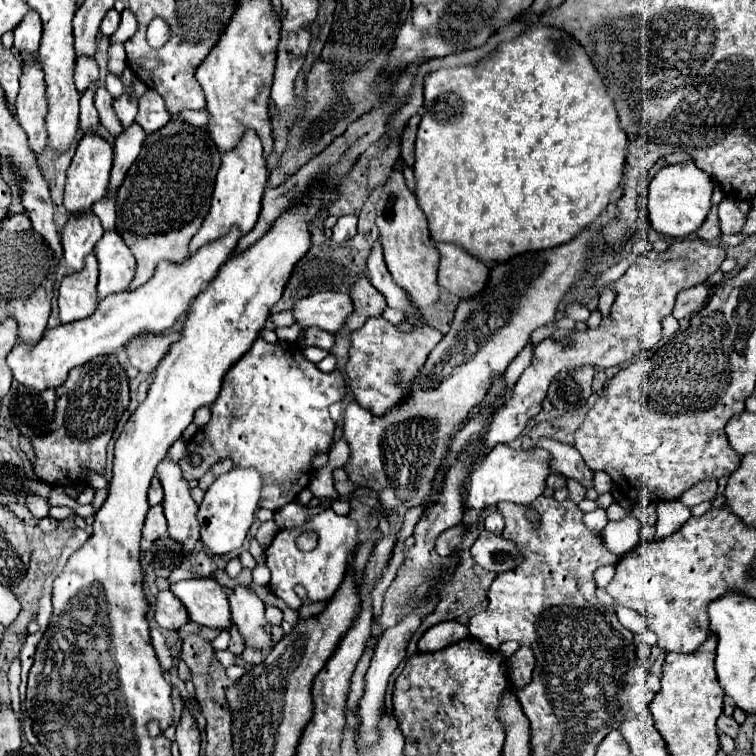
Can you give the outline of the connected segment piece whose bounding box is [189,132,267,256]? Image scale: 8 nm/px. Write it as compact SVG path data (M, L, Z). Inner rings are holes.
M245 132L245 136L241 138L241 144L237 144L237 150L227 152L223 156L221 168L217 172L217 180L215 180L209 214L189 244L189 256L193 256L201 246L223 238L231 228L239 228L241 234L251 232L261 212L261 198L263 198L265 182L267 182L267 166L263 158L261 140L257 140L253 132Z

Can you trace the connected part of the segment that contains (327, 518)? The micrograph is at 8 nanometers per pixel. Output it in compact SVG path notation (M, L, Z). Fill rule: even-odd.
M331 508L313 516L301 528L277 532L273 544L265 552L267 568L271 570L271 582L269 582L271 592L293 610L299 610L303 606L303 600L293 592L295 584L301 584L307 590L309 602L331 600L347 574L347 566L349 566L347 560L357 552L359 542L361 542L359 540L359 524L353 522L349 516L337 516ZM303 532L315 532L319 538L317 546L309 554L303 554L295 544L297 536Z

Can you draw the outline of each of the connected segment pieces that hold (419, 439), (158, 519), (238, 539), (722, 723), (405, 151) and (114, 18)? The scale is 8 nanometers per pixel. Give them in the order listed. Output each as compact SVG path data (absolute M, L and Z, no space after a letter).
M583 230L577 238L557 248L525 252L513 256L511 260L493 264L483 292L459 302L451 330L441 340L441 344L437 344L437 348L429 354L429 362L425 362L421 376L417 378L417 384L413 384L413 400L409 400L405 408L397 408L397 412L389 412L389 416L377 418L369 410L361 408L357 402L351 402L343 416L343 434L351 450L349 462L343 468L349 474L349 480L353 480L359 486L375 488L387 510L397 510L405 514L409 508L421 504L431 490L431 480L447 452L453 434L467 422L469 410L485 398L487 390L491 388L491 380L497 376L499 376L497 384L493 384L489 394L491 396L495 394L497 398L503 394L501 374L505 372L505 368L527 346L529 336L535 328L555 320L561 298L569 292L571 284L579 280L581 272L589 262L589 258L585 258L585 244L589 240L591 232Z
M161 504L151 506L147 512L145 526L143 526L143 538L145 540L157 540L165 534L167 534L167 520L163 516L163 508L161 508Z
M239 466L219 476L209 486L209 490L205 492L205 500L199 506L199 524L201 540L211 554L219 556L229 554L243 544L261 500L261 488L263 488L261 472L257 468L239 468Z
M721 716L721 718L717 720L717 728L719 728L721 732L725 732L727 736L731 736L731 738L735 738L737 732L739 732L739 724L737 724L735 718L731 718L731 716Z
M413 116L401 136L401 158L405 158L405 164L413 162L413 148L415 148L415 134L417 134L417 126L419 126L419 116Z
M109 10L109 12L105 14L103 22L101 22L101 32L103 32L105 36L111 36L111 34L117 30L117 26L119 26L119 20L121 20L119 12L117 12L117 10Z

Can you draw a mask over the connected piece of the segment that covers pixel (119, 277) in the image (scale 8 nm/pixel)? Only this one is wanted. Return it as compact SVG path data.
M107 230L97 242L95 256L99 262L99 298L123 292L135 274L135 256L115 230Z

